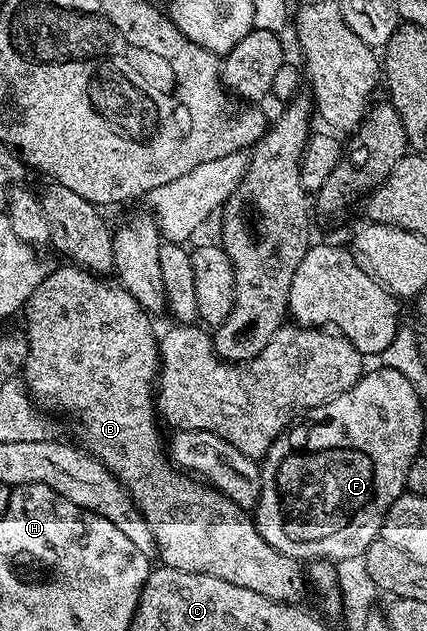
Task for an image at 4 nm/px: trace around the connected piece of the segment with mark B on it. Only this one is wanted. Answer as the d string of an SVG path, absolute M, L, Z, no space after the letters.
M72 263L61 264L65 265L59 266L54 273L53 270L46 272L44 279L39 283L39 287L35 287L35 291L29 296L29 302L25 304L23 310L23 318L25 317L23 336L26 345L29 347L23 370L25 388L29 390L30 394L42 406L54 405L57 409L66 409L67 412L74 413L77 416L77 421L81 424L82 442L80 441L80 444L93 456L101 460L114 473L118 481L125 486L129 496L137 504L137 509L143 515L143 519L151 527L155 553L156 556L161 556L160 564L162 566L178 569L179 571L187 571L188 573L211 575L215 579L225 580L226 583L235 583L235 587L247 587L247 591L255 591L259 595L267 595L267 599L272 601L300 602L302 600L300 598L301 592L307 589L307 573L303 568L302 562L275 551L275 547L271 547L271 543L267 543L267 539L263 539L263 535L257 530L256 520L243 507L236 505L230 497L223 495L218 489L213 488L212 485L202 483L198 478L178 469L167 456L166 450L163 448L163 441L161 445L161 433L157 430L159 414L155 404L155 382L159 377L161 355L159 352L158 334L156 332L153 334L154 318L146 313L143 307L139 307L139 303L135 303L135 299L131 299L129 292L120 283L114 283L112 280L109 282L109 279L106 279L104 276L91 273L88 269L82 269L79 265Z

